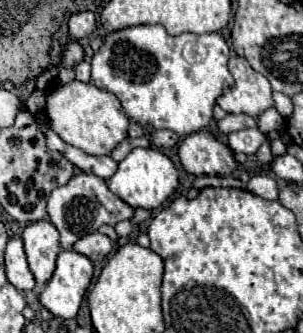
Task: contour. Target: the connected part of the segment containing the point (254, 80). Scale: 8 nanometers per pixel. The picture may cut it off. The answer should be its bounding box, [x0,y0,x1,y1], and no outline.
[217,55,273,117]

